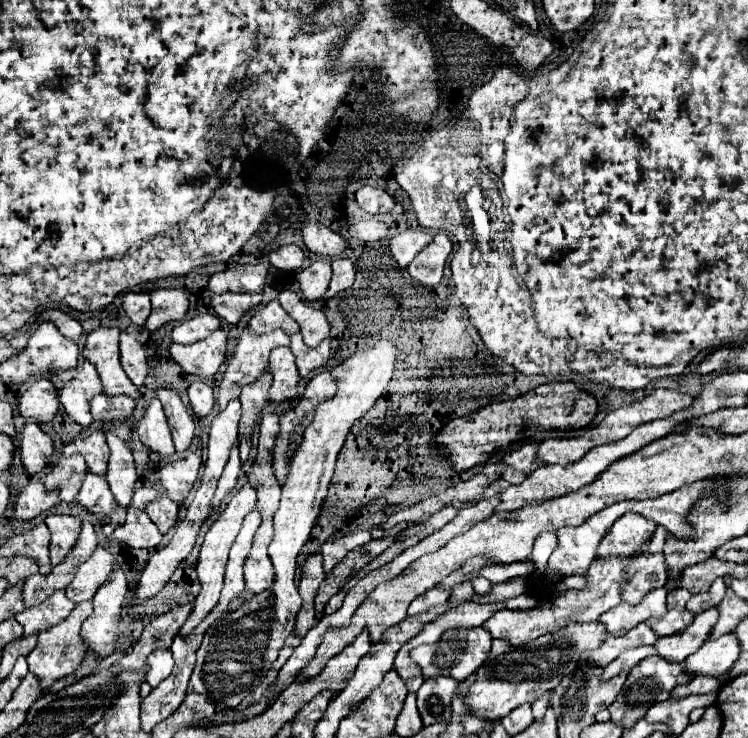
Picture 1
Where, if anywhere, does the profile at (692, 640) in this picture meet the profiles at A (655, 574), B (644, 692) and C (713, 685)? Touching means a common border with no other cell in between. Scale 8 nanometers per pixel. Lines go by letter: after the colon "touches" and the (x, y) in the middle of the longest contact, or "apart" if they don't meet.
A: apart
B: touches (669, 659)
C: apart

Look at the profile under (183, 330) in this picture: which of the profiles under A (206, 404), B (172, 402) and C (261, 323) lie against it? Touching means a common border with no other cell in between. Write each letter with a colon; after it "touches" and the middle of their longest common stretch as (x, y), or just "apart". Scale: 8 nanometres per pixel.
A: apart
B: apart
C: apart

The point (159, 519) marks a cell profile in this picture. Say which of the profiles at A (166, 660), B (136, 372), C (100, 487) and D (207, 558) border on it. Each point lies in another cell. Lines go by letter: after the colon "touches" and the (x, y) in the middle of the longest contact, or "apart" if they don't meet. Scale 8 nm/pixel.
A: apart
B: apart
C: apart
D: apart

